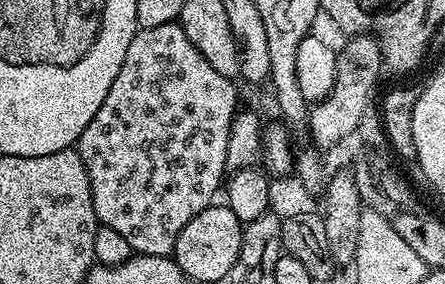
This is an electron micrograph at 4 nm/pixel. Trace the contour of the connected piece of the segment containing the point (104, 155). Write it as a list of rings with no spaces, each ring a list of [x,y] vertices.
[[[177,21],[163,23],[163,27],[138,28],[137,34],[131,39],[131,47],[127,47],[127,59],[123,59],[123,67],[119,67],[119,75],[115,75],[115,83],[111,83],[111,91],[107,91],[107,99],[103,99],[103,107],[95,111],[95,119],[87,123],[83,135],[77,140],[75,146],[78,155],[83,159],[83,167],[87,167],[87,175],[91,183],[91,199],[93,210],[101,225],[111,227],[111,231],[119,231],[127,243],[131,243],[134,254],[143,257],[167,257],[175,247],[175,239],[179,239],[179,231],[199,215],[199,211],[211,204],[213,197],[218,196],[217,180],[226,176],[225,152],[227,151],[227,135],[231,135],[231,123],[236,115],[239,102],[237,102],[237,89],[234,78],[219,75],[199,51],[195,51],[195,43],[187,39],[187,31]]]

